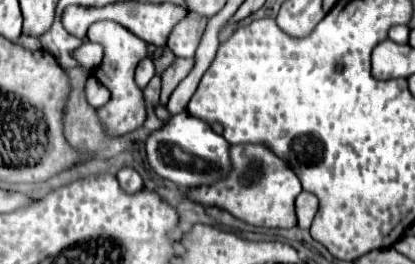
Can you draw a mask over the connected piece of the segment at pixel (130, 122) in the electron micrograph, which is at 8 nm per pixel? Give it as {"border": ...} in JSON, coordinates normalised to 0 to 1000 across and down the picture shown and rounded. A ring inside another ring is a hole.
{"border":[[[234,80],[234,87],[224,87],[214,102],[210,140],[219,155],[234,155],[234,163],[248,170],[251,220],[229,265],[227,284],[267,345],[267,375],[253,390],[253,405],[239,413],[243,466],[253,466],[253,489],[258,489],[263,511],[301,511],[311,496],[335,489],[354,451],[354,420],[349,420],[345,345],[330,330],[330,314],[320,299],[320,254],[330,254],[330,239],[345,216],[354,216],[349,155],[335,148],[330,133],[320,133],[296,95],[282,95],[277,80]]]}

